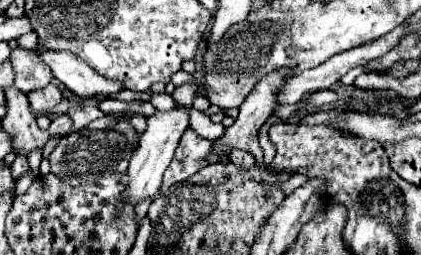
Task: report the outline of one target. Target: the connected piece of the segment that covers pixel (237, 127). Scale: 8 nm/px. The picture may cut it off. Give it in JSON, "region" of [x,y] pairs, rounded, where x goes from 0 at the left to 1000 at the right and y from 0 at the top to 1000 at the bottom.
{"region":[[[627,298],[627,306],[599,345],[599,361],[584,376],[584,392],[580,392],[575,416],[570,416],[570,447],[565,447],[561,478],[556,478],[546,502],[537,502],[532,525],[527,525],[518,549],[508,549],[504,596],[494,604],[489,643],[513,643],[527,612],[546,612],[546,596],[551,596],[556,580],[599,596],[599,612],[603,612],[608,627],[622,627],[622,588],[613,580],[613,510],[618,510],[618,494],[632,478],[632,463],[646,455],[646,431],[656,424],[656,408],[651,408],[651,345],[660,345],[660,314],[679,314],[679,298]]]}

